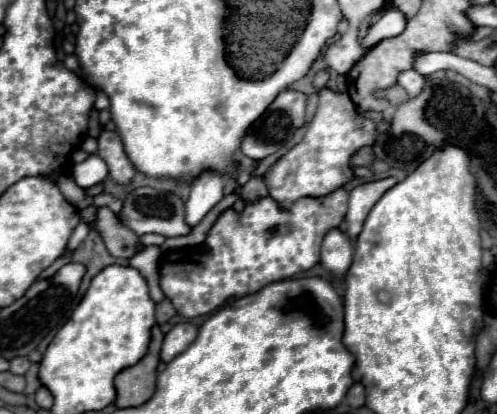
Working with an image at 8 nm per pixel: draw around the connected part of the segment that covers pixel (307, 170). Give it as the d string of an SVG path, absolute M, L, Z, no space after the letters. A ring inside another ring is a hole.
M321 88L319 90L319 104L317 104L317 112L313 116L313 120L309 122L307 126L307 132L303 136L303 140L299 144L295 144L285 156L281 156L265 174L263 174L263 180L267 184L267 190L269 190L269 196L273 200L279 202L279 206L283 208L289 208L293 206L297 200L309 196L309 198L323 198L331 192L335 192L337 188L343 188L347 182L351 182L355 178L353 170L351 170L351 158L357 150L361 150L363 146L373 146L375 144L375 138L381 134L381 132L387 132L391 128L391 120L369 120L369 118L363 118L359 112L357 112L357 106L353 104L351 96L347 92L335 92L331 88Z

